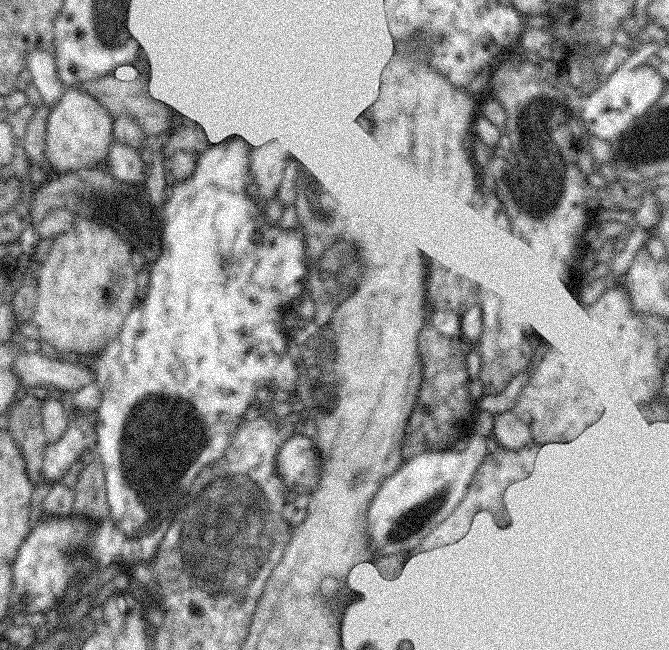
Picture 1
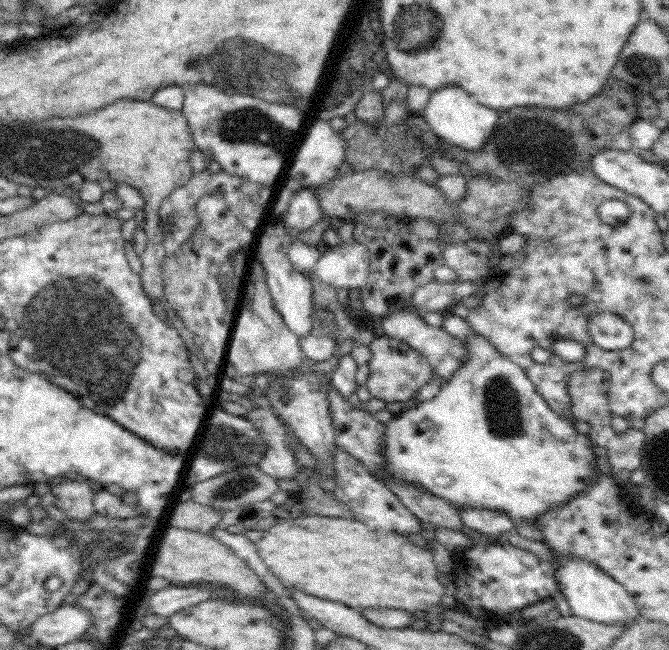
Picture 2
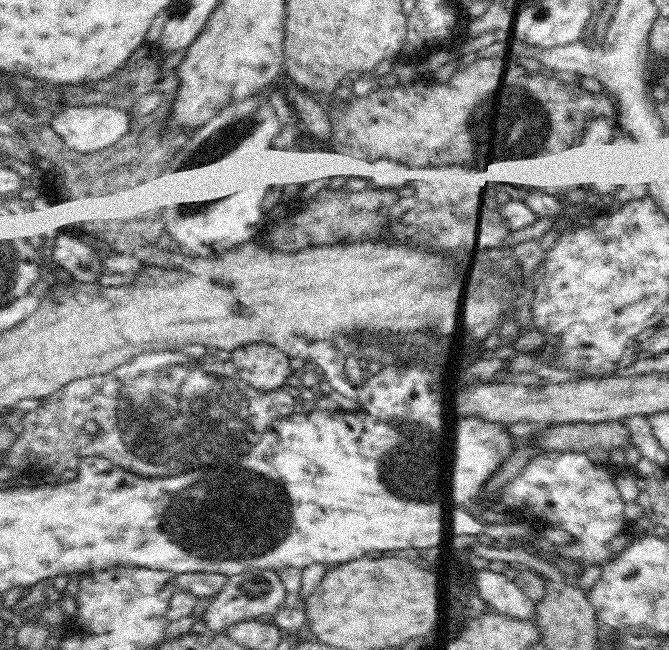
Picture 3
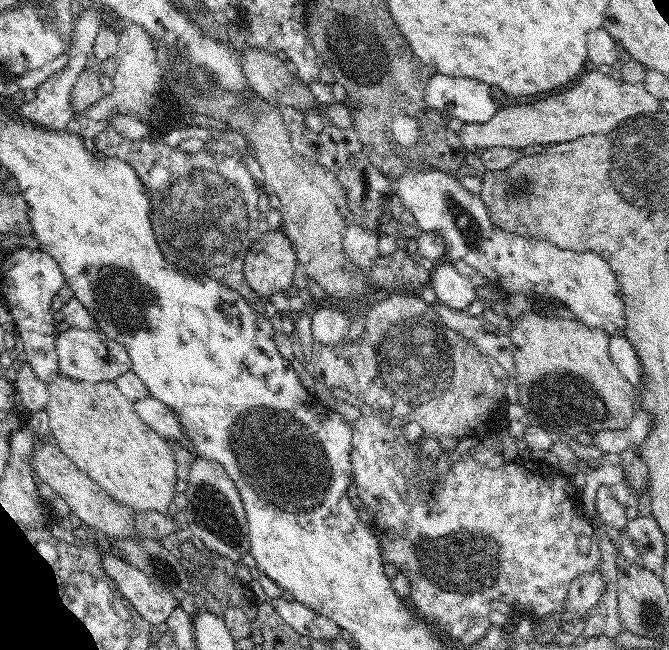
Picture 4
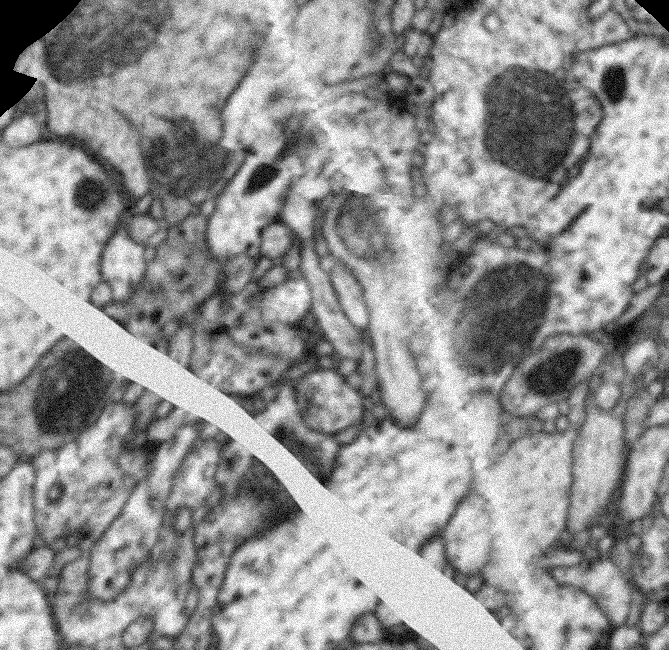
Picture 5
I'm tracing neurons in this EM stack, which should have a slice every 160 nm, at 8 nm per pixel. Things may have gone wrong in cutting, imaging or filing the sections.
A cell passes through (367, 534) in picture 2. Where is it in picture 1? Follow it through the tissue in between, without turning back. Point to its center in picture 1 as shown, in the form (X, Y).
(85, 288)

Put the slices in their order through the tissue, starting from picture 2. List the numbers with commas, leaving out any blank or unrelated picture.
2, 5, 4, 3, 1

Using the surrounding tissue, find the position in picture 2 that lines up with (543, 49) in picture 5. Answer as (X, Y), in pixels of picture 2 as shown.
(18, 290)

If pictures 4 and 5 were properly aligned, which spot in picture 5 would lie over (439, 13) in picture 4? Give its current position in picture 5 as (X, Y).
(11, 319)

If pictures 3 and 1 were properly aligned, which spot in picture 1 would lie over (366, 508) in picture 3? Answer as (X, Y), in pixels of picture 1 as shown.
(181, 315)

